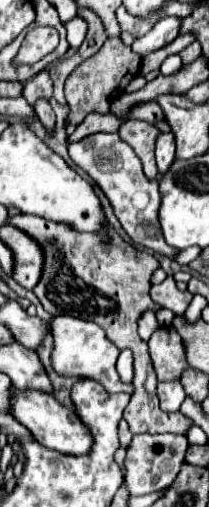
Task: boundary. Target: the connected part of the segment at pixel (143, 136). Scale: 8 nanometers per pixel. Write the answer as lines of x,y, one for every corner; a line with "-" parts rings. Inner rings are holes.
128,120
120,128
120,138
132,146
136,156
142,160
146,178
154,180
158,176
156,162
154,162
154,140
158,136
158,130
142,120

